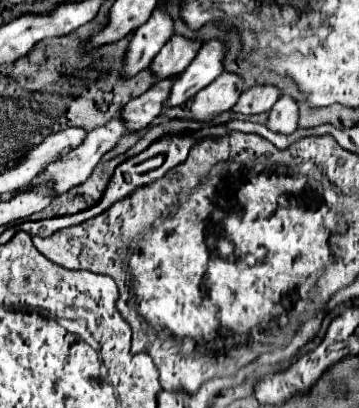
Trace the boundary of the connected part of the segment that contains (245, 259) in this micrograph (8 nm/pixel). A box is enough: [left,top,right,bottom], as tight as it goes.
[32,133,338,391]

